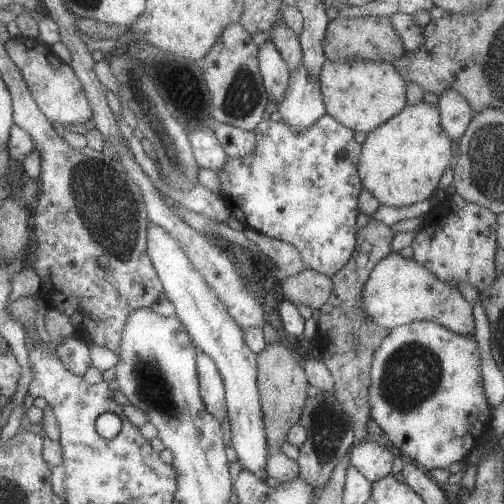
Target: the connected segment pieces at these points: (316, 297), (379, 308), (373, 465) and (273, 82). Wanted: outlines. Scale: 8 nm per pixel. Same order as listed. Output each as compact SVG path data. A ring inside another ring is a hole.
M301 270L285 278L281 285L281 298L295 306L319 309L331 294L333 286L329 277L315 273L315 270Z
M390 253L373 266L363 284L361 300L363 312L383 330L389 331L413 321L429 321L461 336L474 334L472 306L459 290L435 278L427 268L417 264L415 260L401 258L398 253Z
M361 442L349 452L350 466L373 483L391 473L394 456L376 442Z
M267 39L265 44L258 48L257 62L265 92L268 95L267 99L277 103L281 102L290 72L277 52L277 48L271 44L271 40Z

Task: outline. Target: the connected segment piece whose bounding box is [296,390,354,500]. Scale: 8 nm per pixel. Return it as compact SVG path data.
M317 392L309 394L305 398L305 404L302 408L299 423L307 432L305 442L298 448L297 465L299 466L300 477L310 484L313 488L313 500L317 500L317 492L325 486L331 476L335 464L347 452L347 449L353 444L353 432L351 420L347 414L343 414L341 404L337 404L334 392Z

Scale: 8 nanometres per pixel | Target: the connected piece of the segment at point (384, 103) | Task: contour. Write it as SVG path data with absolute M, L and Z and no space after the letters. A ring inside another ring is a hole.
M326 59L318 80L326 114L353 133L375 130L406 106L406 83L391 63Z

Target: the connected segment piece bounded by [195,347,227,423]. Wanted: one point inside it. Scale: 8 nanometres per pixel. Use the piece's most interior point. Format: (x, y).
(211, 390)

